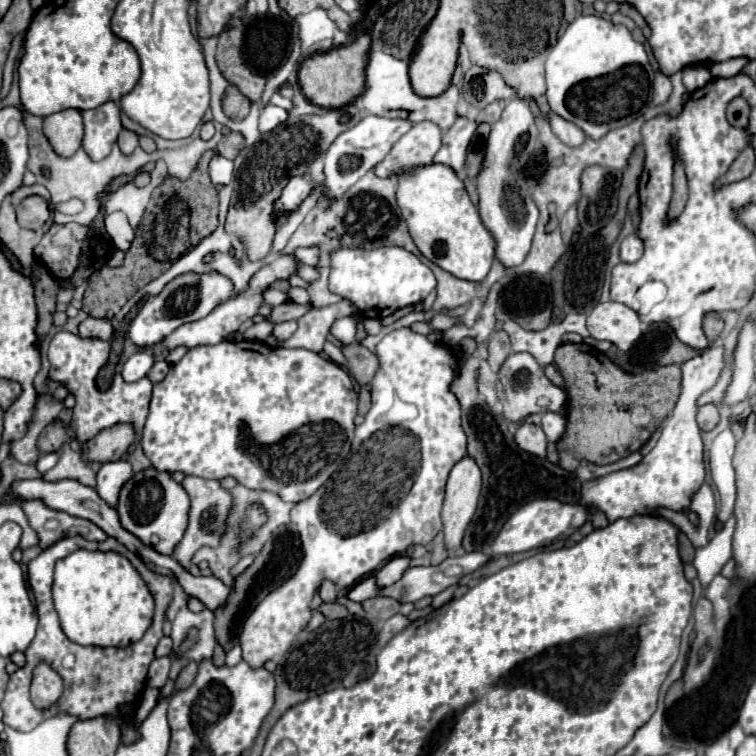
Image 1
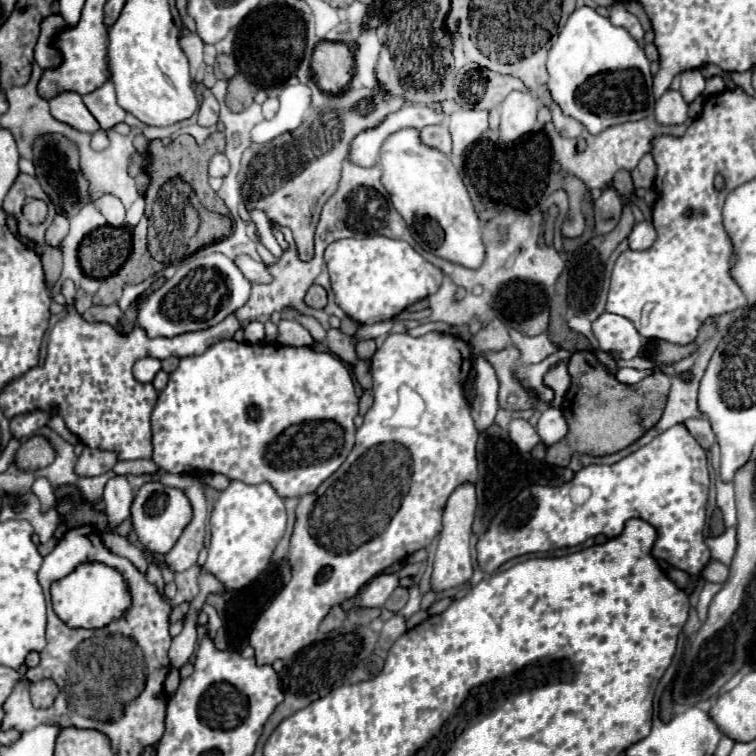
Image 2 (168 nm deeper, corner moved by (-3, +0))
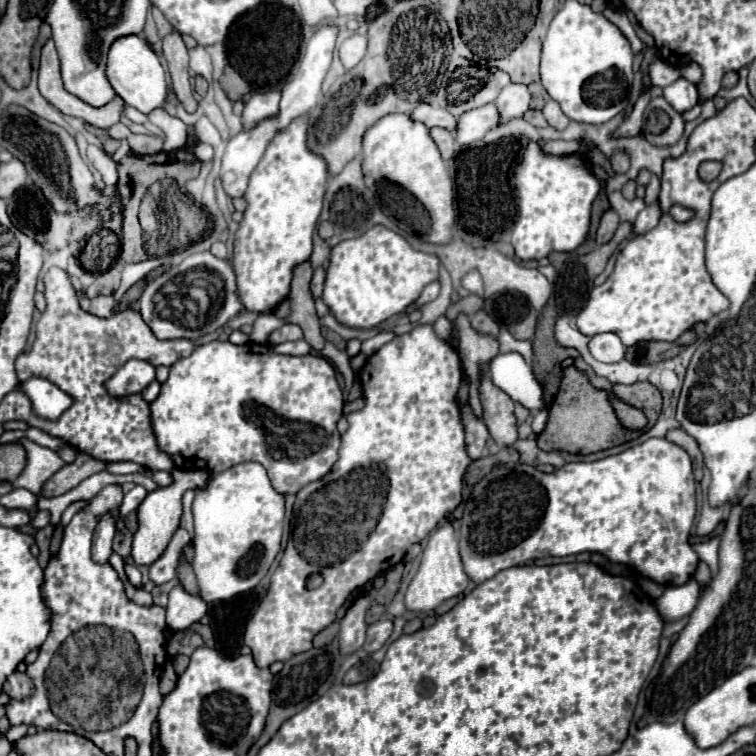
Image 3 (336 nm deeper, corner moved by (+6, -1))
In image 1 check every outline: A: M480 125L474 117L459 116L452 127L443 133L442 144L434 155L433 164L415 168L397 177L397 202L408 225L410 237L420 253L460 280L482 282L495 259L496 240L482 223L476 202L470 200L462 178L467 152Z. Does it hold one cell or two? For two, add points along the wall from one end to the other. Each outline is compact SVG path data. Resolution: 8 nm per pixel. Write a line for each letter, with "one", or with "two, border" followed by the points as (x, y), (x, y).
A: two, border (433, 163), (444, 163), (461, 176)

